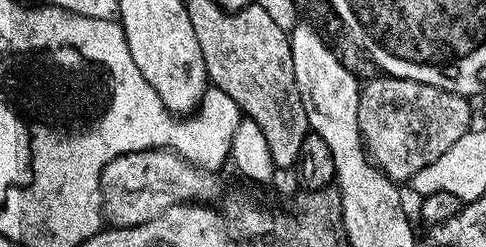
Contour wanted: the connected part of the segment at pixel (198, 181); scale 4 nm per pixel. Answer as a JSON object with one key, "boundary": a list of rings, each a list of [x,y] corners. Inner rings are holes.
{"boundary":[[[147,150],[143,152],[131,152],[130,154],[122,154],[118,158],[114,158],[106,165],[100,174],[100,203],[104,210],[104,220],[113,228],[130,228],[138,226],[140,223],[150,222],[154,218],[158,218],[163,212],[169,212],[174,206],[186,204],[189,202],[214,202],[224,192],[224,184],[219,180],[216,172],[205,172],[204,169],[191,164],[189,160],[184,159],[183,155],[167,150]]]}

